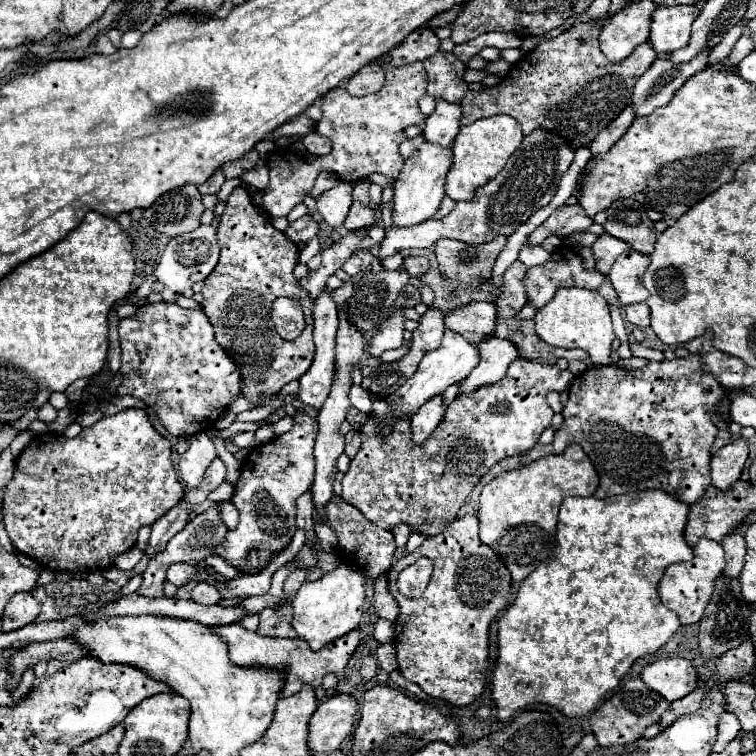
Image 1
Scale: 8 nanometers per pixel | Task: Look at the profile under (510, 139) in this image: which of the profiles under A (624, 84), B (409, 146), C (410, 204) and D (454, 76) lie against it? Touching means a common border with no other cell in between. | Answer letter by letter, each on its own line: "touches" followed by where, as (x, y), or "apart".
A: touches (495, 115)
B: apart
C: touches (447, 171)
D: apart

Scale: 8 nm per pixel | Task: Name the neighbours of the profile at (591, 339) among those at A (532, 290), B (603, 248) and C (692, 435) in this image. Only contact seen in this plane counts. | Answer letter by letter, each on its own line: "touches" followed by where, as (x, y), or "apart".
A: touches (567, 287)
B: apart
C: touches (601, 365)

